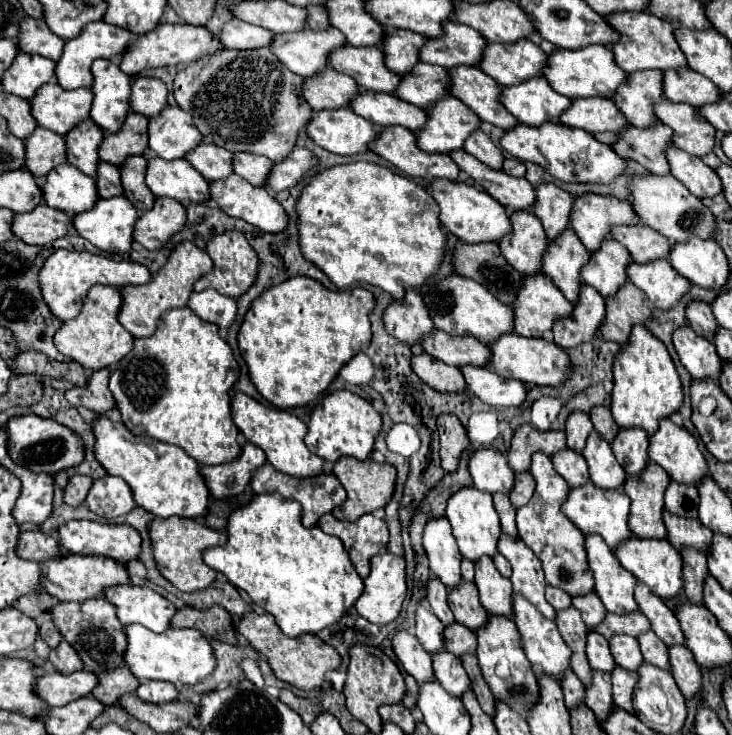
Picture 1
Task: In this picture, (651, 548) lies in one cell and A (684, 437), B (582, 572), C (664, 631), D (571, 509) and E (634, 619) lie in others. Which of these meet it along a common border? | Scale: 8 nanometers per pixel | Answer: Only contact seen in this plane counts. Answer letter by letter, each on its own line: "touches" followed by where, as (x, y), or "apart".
A: apart
B: apart
C: touches (651, 590)
D: touches (622, 541)
E: apart

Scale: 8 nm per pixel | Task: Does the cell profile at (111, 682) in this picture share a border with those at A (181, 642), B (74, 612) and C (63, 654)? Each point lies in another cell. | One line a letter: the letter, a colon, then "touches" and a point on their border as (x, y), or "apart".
A: touches (132, 673)
B: touches (111, 668)
C: apart

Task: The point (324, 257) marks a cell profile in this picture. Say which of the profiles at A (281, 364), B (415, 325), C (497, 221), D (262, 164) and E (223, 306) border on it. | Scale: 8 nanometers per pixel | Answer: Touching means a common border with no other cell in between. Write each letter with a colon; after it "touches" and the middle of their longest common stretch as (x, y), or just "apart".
A: touches (352, 285)
B: touches (405, 291)
C: touches (438, 208)
D: apart
E: apart

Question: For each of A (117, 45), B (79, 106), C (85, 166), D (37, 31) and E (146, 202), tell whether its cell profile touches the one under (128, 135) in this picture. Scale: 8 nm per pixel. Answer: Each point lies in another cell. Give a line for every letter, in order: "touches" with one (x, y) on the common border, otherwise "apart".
A: apart
B: apart
C: touches (98, 147)
D: apart
E: touches (131, 155)

